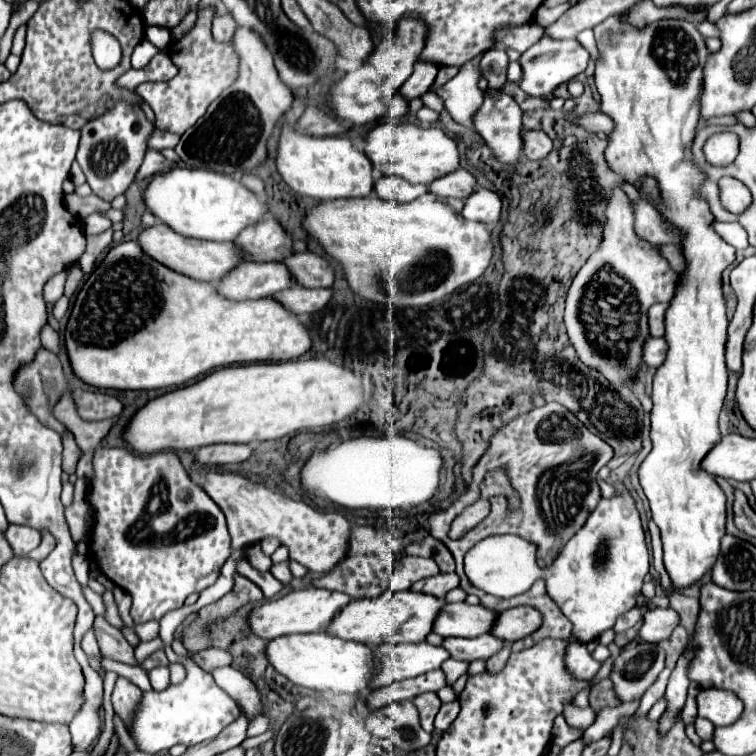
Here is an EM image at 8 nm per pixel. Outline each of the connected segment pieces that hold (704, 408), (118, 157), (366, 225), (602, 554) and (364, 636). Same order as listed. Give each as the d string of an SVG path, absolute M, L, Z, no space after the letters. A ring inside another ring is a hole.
M613 14L605 22L593 28L599 58L595 66L595 86L601 96L603 114L615 120L615 130L609 136L605 150L611 170L621 174L633 186L639 186L641 176L653 176L659 182L663 206L661 214L667 216L677 228L685 232L683 254L687 270L679 280L679 288L665 314L665 340L669 344L667 360L657 368L653 378L653 410L651 410L651 442L653 448L639 466L639 482L651 506L651 518L661 530L665 570L675 588L685 588L697 582L713 564L719 554L719 542L725 536L727 520L727 496L717 484L715 476L701 468L707 452L721 440L719 414L727 390L725 368L725 340L727 340L727 316L725 298L721 290L721 274L735 260L735 248L727 244L711 228L711 212L705 200L697 196L697 188L703 182L703 174L691 162L691 140L699 124L699 98L703 86L703 64L707 60L707 46L695 24L689 20L659 20L643 28L623 22L623 14Z
M117 104L111 112L91 120L91 124L81 128L77 162L87 176L87 184L91 186L93 194L111 202L131 186L135 172L143 162L143 152L147 150L147 138L151 132L153 124L145 118L143 110L129 108L129 104Z
M373 192L371 196L365 196L365 198L321 202L313 206L313 210L307 214L307 218L303 220L303 226L309 234L313 234L323 244L327 254L331 254L341 264L345 278L355 295L377 304L392 306L395 309L423 308L423 306L441 302L454 292L475 282L491 266L493 240L491 240L491 232L487 224L463 218L461 210L463 210L461 200L441 198L431 192L407 204L383 200ZM417 280L421 280L421 284L419 288L413 288ZM387 282L397 284L397 292L391 296L385 290Z
M615 484L615 488L621 494L611 500L601 498L597 508L587 518L585 526L573 536L573 540L569 540L563 546L563 550L555 558L555 564L545 568L547 578L543 578L543 580L547 582L547 592L557 602L561 612L571 620L573 638L583 644L597 640L605 630L615 626L615 620L619 616L623 616L625 612L629 612L631 608L637 606L637 596L641 594L643 580L649 572L649 550L647 550L645 532L643 532L635 502L633 502L631 494L627 492L625 484Z
M413 590L405 592L385 592L377 598L363 598L351 602L343 612L335 618L335 624L327 628L325 632L331 632L333 636L339 636L343 640L363 642L367 646L379 646L379 644L401 644L401 642L423 642L435 626L435 620L439 612L447 606L443 598L419 594Z

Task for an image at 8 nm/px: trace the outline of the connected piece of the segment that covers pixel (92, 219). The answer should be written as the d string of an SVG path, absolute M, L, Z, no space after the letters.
M91 214L83 220L83 230L87 236L93 236L95 232L101 234L105 232L107 228L112 227L112 222L107 218L107 216L102 216L101 214Z

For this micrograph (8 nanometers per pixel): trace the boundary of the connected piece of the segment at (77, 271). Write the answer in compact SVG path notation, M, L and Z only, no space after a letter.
M74 264L67 266L66 270L68 272L68 276L64 286L64 294L68 298L71 298L73 297L73 294L78 291L84 274L81 268L76 267Z

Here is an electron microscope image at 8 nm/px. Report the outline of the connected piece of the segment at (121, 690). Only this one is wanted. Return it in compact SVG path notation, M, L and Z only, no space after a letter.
M119 678L115 682L115 690L113 690L113 708L115 708L115 714L123 720L123 724L127 728L131 728L131 720L135 718L135 712L141 704L141 696L143 692L131 684L127 678Z

